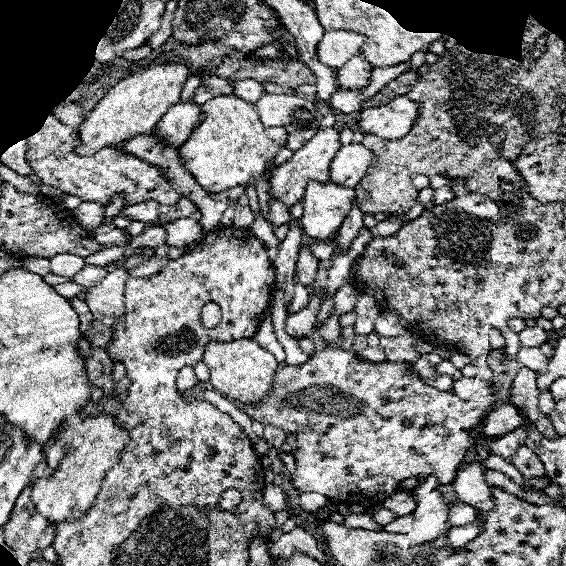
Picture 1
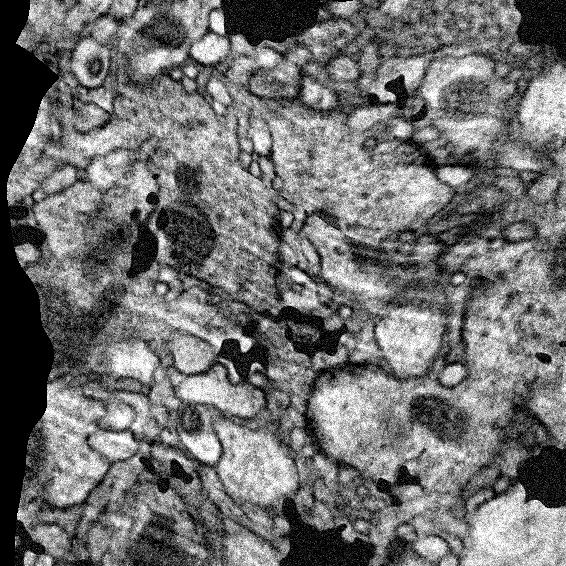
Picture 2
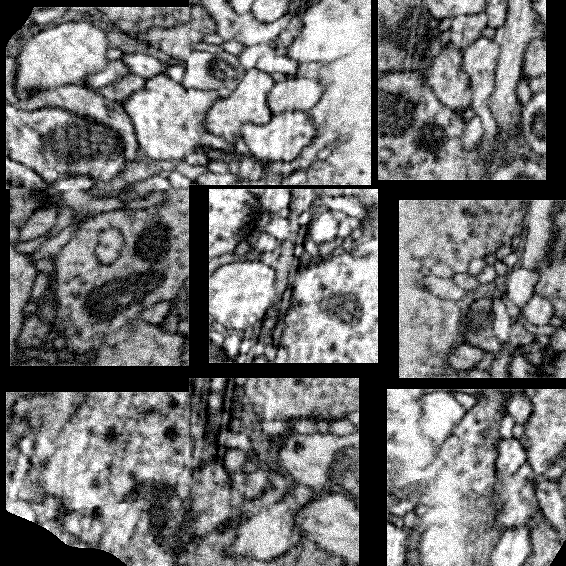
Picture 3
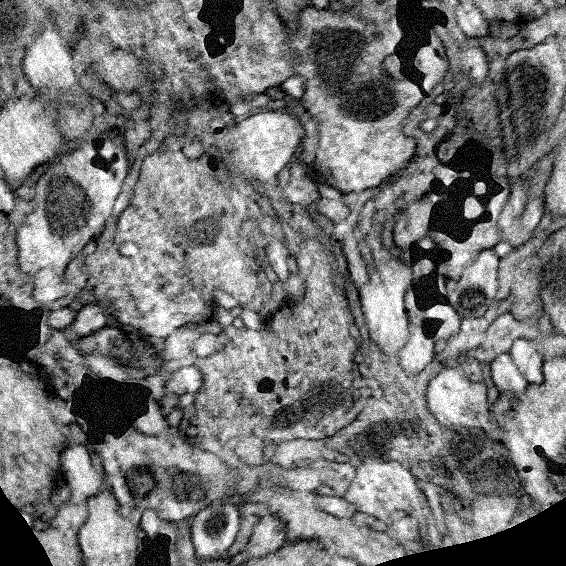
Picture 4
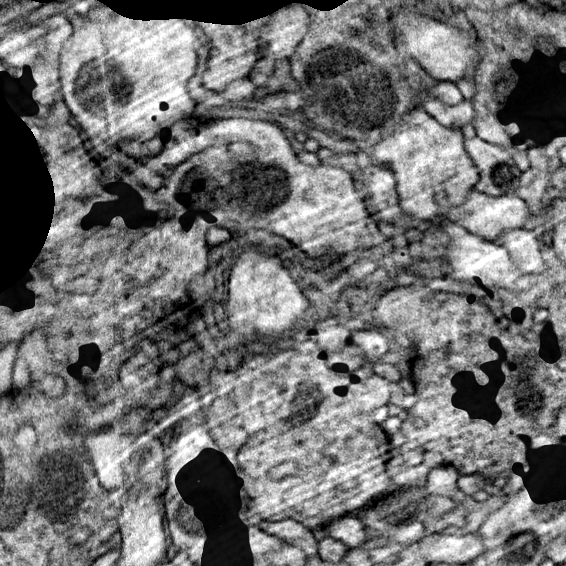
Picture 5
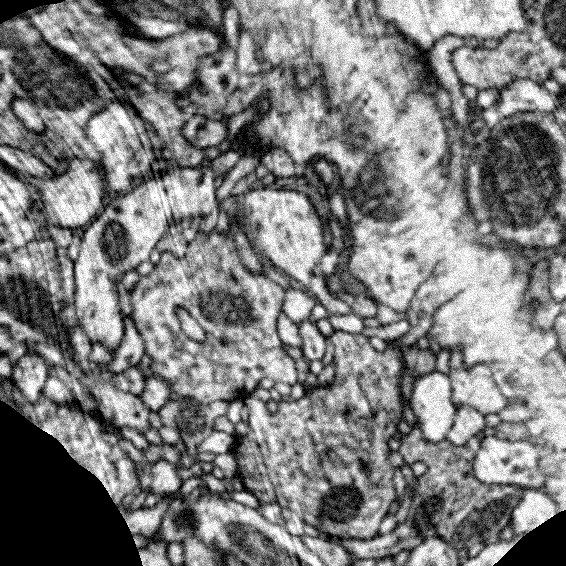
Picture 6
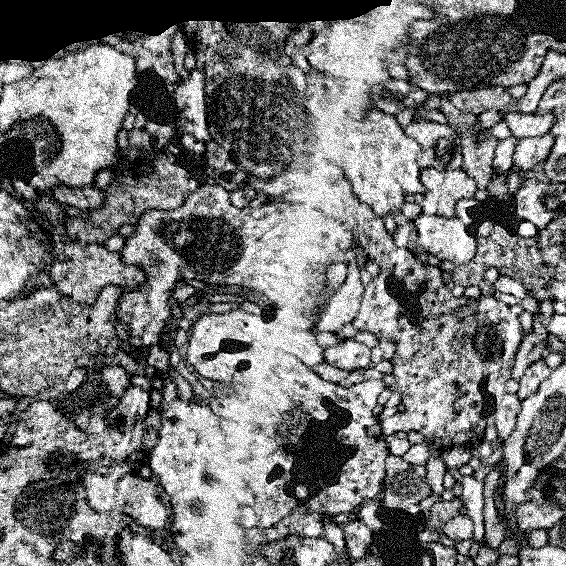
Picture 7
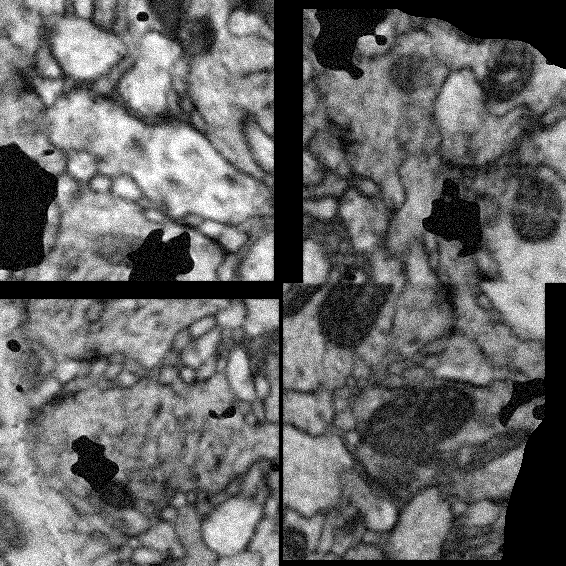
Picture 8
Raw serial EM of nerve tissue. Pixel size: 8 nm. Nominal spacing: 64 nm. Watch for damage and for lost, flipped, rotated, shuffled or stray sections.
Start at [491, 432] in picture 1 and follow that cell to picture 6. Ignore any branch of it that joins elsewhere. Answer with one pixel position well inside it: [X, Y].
[157, 392]

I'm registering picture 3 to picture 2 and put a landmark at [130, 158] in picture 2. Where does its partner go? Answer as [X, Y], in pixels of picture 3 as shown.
[478, 87]

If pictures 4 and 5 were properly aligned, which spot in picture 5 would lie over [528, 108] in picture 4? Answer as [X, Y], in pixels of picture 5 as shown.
[356, 75]

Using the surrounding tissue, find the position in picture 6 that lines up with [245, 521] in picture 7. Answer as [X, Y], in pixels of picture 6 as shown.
[122, 269]

